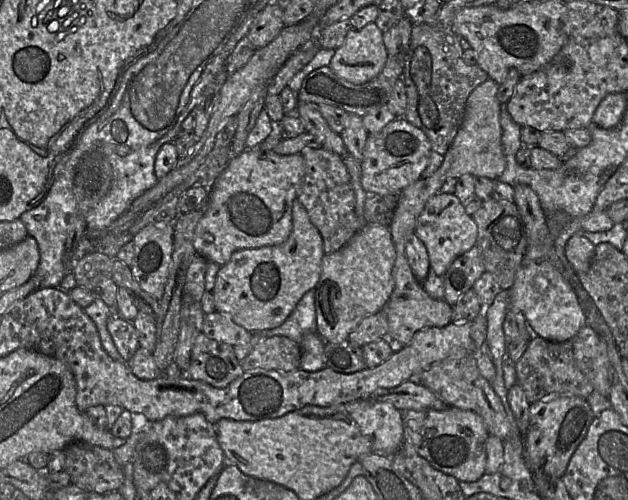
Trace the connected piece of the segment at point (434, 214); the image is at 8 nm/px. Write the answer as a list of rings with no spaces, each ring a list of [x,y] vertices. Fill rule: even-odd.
[[[438,192],[427,201],[416,223],[415,234],[423,242],[428,252],[430,269],[443,276],[451,263],[477,244],[478,229],[473,217],[465,212],[465,205],[453,193]]]

